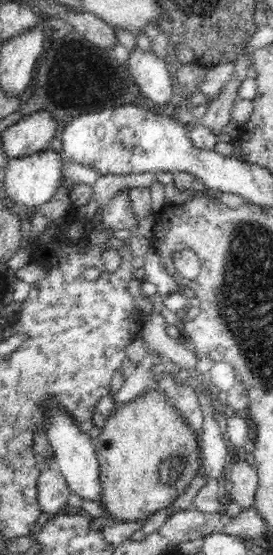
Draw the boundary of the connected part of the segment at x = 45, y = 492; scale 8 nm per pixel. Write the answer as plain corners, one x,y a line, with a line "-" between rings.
55,467
43,469
37,481
37,500
41,513
56,516
66,505
71,489
65,477

